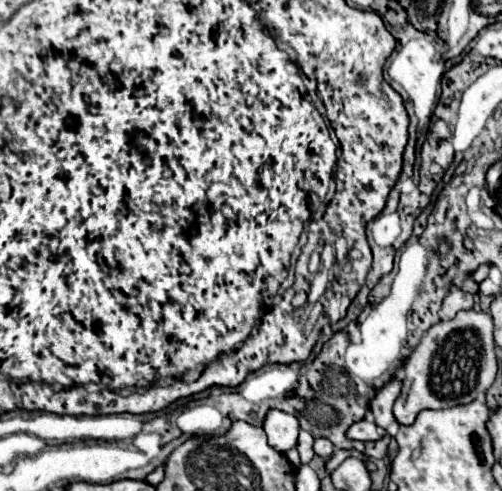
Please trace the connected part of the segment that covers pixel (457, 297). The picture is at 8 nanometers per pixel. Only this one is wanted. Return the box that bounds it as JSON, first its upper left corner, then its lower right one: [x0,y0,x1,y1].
[442,285,474,319]

